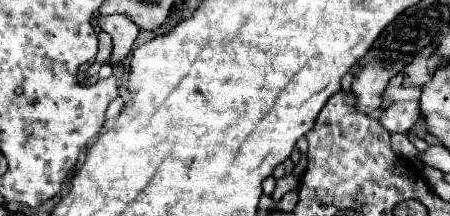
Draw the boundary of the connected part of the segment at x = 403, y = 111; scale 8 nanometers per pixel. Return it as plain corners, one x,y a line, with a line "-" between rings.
406,101
406,103
394,103
388,109
384,109
380,117
380,125
388,129
390,133
408,133
412,125
420,117
420,103
418,101

